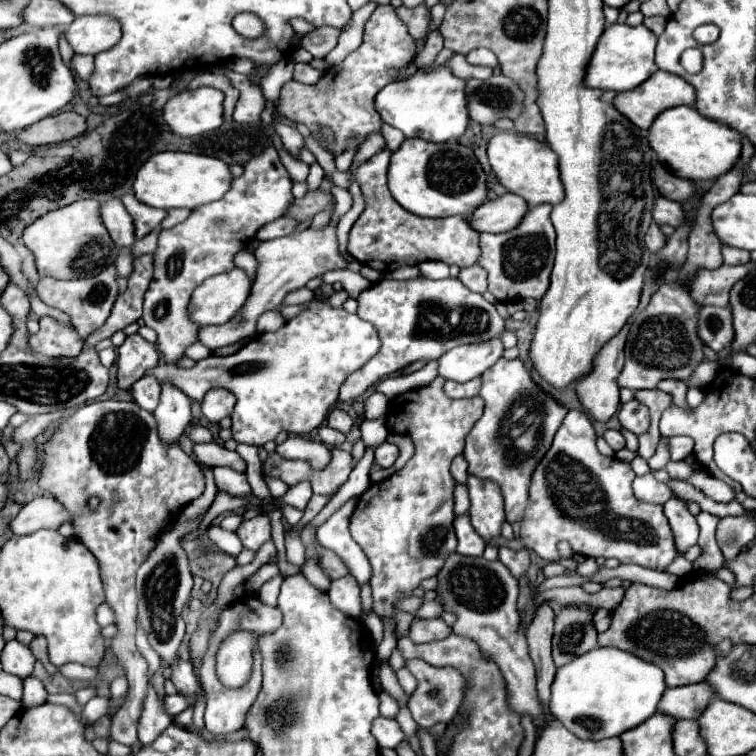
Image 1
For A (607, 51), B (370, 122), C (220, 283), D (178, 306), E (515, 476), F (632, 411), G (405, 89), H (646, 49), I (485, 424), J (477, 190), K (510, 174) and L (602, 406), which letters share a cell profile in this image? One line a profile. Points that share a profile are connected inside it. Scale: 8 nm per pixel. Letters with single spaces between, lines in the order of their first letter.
A H
B
C
D
E I
F
G
J
K
L

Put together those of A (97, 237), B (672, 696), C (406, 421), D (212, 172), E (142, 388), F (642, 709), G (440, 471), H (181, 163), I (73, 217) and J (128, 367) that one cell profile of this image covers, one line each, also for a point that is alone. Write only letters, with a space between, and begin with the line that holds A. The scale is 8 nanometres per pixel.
A I
B
C G
D H
E
F
J

